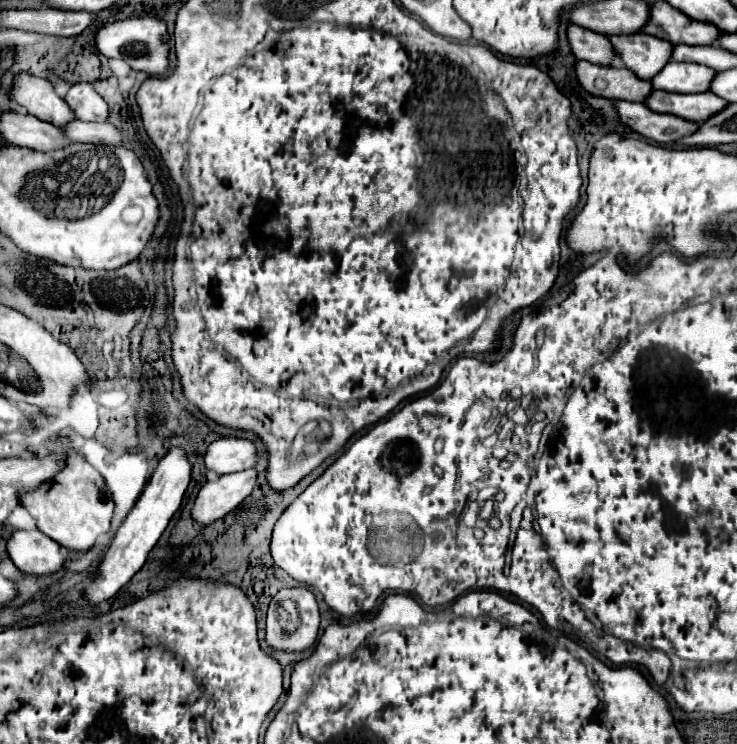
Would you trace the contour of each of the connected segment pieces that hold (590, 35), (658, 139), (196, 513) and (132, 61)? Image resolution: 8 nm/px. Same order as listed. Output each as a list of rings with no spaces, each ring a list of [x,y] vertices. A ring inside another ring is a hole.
[[[570,24],[566,28],[566,36],[568,36],[568,44],[578,60],[610,64],[614,52],[612,52],[612,48],[608,48],[608,40],[604,40],[602,34],[596,34],[592,30]]]
[[[616,100],[614,102],[616,112],[620,120],[630,126],[634,132],[642,134],[648,140],[654,140],[656,144],[670,144],[676,142],[680,136],[686,136],[696,128],[696,122],[688,122],[680,116],[672,114],[658,114],[652,112],[650,108],[644,108],[640,102],[624,102]]]
[[[254,468],[224,474],[216,482],[206,482],[198,492],[192,508],[192,516],[200,524],[212,524],[238,508],[254,490],[258,482],[258,472]]]
[[[154,16],[142,18],[128,18],[122,22],[106,24],[96,34],[96,46],[102,56],[106,58],[122,58],[126,60],[136,72],[144,72],[148,76],[162,76],[168,70],[168,56],[170,56],[170,34],[166,22]]]

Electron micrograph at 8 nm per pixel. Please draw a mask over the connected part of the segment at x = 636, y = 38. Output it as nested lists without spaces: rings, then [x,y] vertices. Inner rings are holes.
[[[642,32],[608,36],[608,40],[622,64],[642,80],[650,80],[660,72],[668,62],[668,52],[672,52],[672,44]]]

